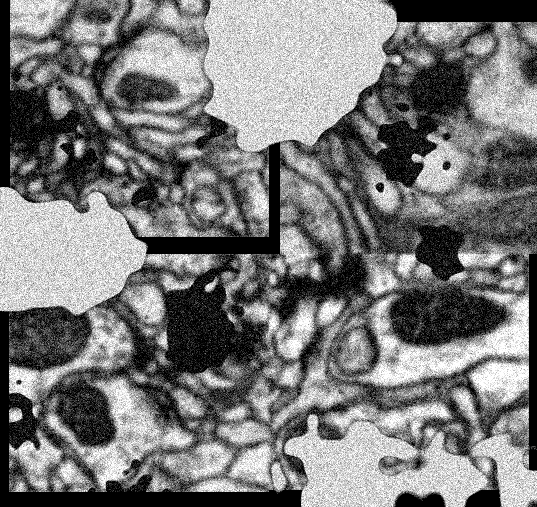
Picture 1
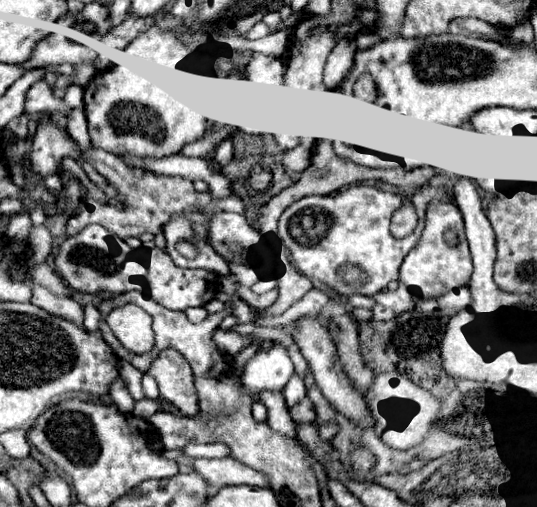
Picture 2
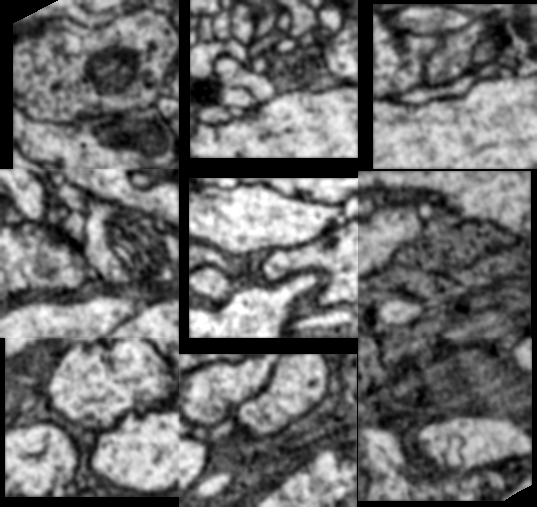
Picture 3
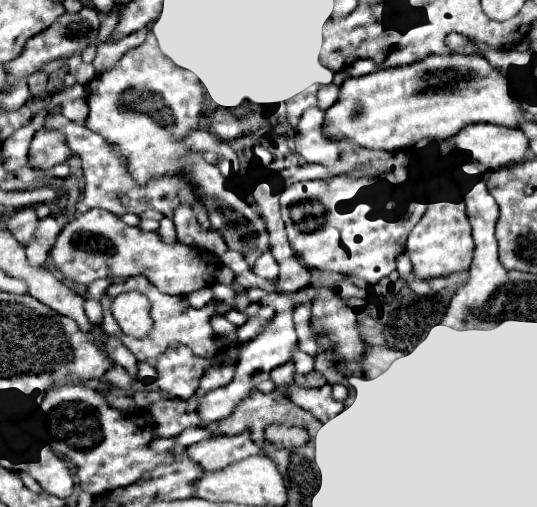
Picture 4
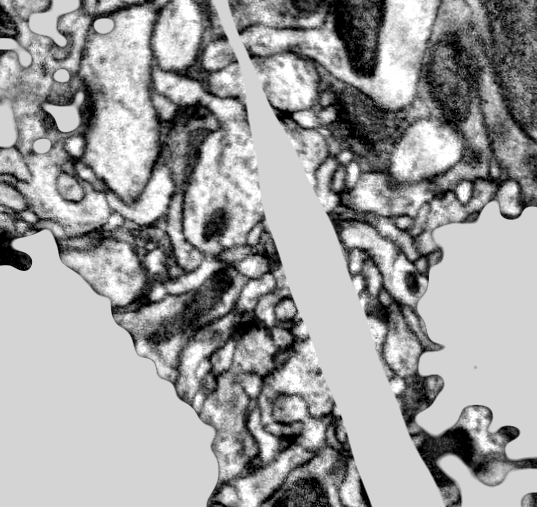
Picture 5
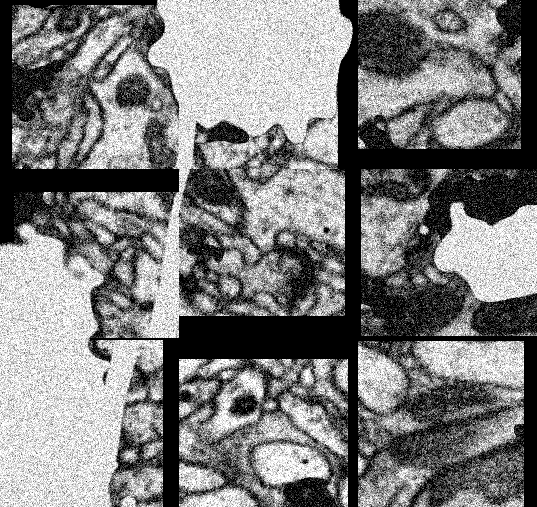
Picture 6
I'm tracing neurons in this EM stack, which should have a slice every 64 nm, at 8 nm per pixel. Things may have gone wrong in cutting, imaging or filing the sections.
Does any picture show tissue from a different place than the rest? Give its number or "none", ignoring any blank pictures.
3

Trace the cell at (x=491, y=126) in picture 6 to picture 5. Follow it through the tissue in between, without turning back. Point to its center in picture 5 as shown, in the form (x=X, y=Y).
(x=178, y=40)

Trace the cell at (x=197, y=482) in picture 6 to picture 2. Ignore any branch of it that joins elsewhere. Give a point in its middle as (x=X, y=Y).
(x=230, y=472)

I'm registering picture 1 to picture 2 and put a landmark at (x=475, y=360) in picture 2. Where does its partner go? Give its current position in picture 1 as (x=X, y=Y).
(x=490, y=110)

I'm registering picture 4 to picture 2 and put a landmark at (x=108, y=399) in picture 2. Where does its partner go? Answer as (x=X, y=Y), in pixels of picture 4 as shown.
(x=110, y=389)

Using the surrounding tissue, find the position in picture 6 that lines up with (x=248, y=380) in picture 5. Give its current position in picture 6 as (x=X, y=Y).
(x=149, y=286)

